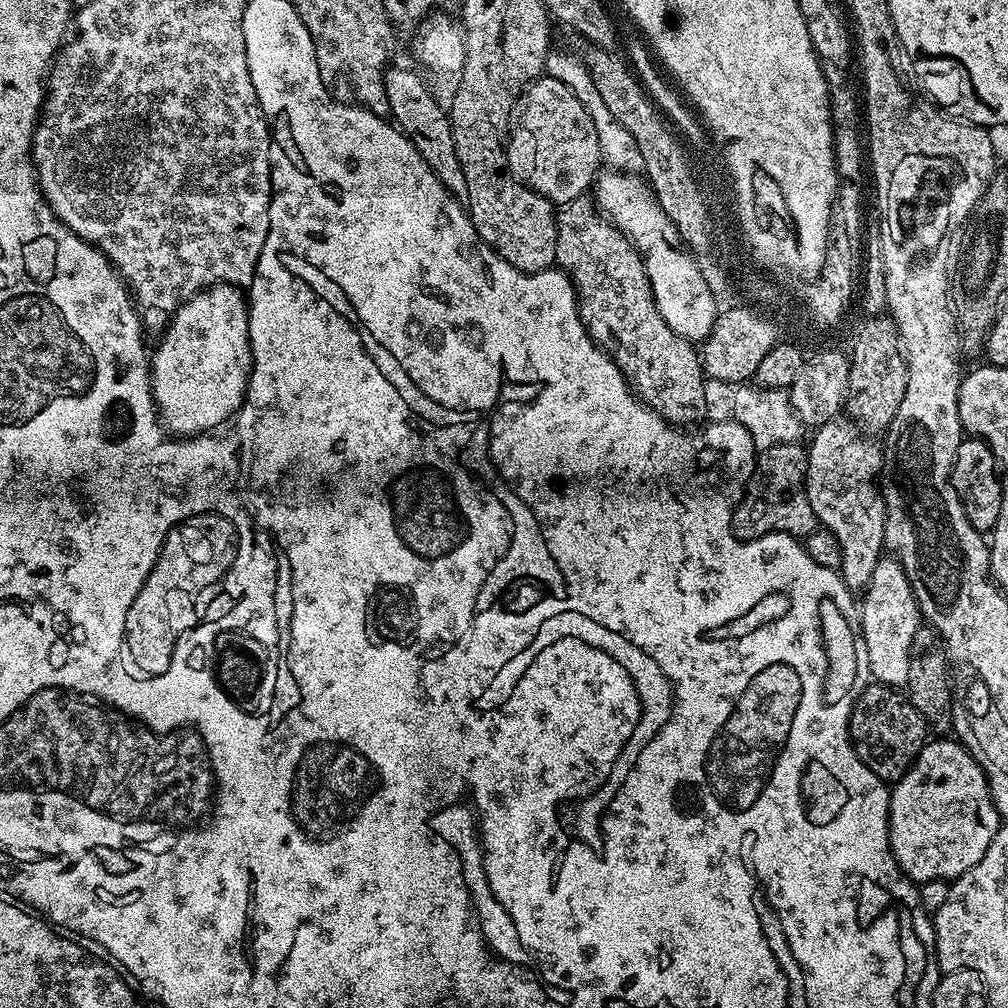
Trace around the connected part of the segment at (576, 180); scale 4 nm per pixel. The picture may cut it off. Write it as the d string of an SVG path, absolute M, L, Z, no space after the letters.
M544 74L520 93L512 108L507 146L508 168L518 181L546 197L554 206L563 206L581 199L585 191L591 189L599 173L597 166L602 162L600 154L596 126L582 102L564 82Z

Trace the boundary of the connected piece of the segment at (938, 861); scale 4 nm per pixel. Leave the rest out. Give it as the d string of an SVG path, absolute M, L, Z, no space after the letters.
M932 738L925 743L908 773L891 785L888 797L888 843L892 846L892 856L901 872L920 886L931 880L951 882L966 874L966 870L986 854L990 842L994 842L996 832L1002 827L980 763L963 744L952 738L944 739L948 738Z

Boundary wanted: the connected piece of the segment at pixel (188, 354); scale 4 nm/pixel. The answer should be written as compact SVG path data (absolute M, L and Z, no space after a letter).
M217 282L211 286L205 287L203 290L192 293L181 303L180 307L175 312L171 313L168 324L168 329L164 332L164 337L160 340L160 345L157 346L156 352L151 353L150 356L150 371L152 373L152 399L156 402L156 410L158 419L165 429L173 437L176 438L191 438L201 434L211 433L219 424L224 424L233 419L236 413L240 411L240 407L244 405L245 399L248 395L248 379L252 373L252 343L248 337L248 302L245 293L241 291L235 284L225 284Z

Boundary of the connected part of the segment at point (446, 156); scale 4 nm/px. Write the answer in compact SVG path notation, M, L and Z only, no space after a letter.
M389 67L382 76L382 89L388 98L388 106L392 110L391 119L399 128L414 150L430 166L432 173L442 182L442 186L450 195L457 198L467 197L466 174L462 174L462 162L458 162L458 150L454 150L454 134L449 113L432 97L432 92L408 68Z

